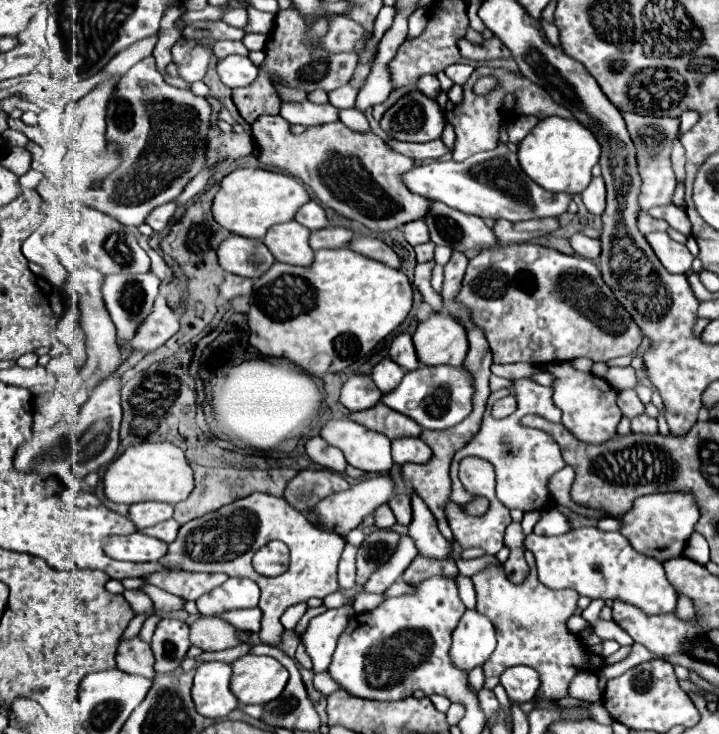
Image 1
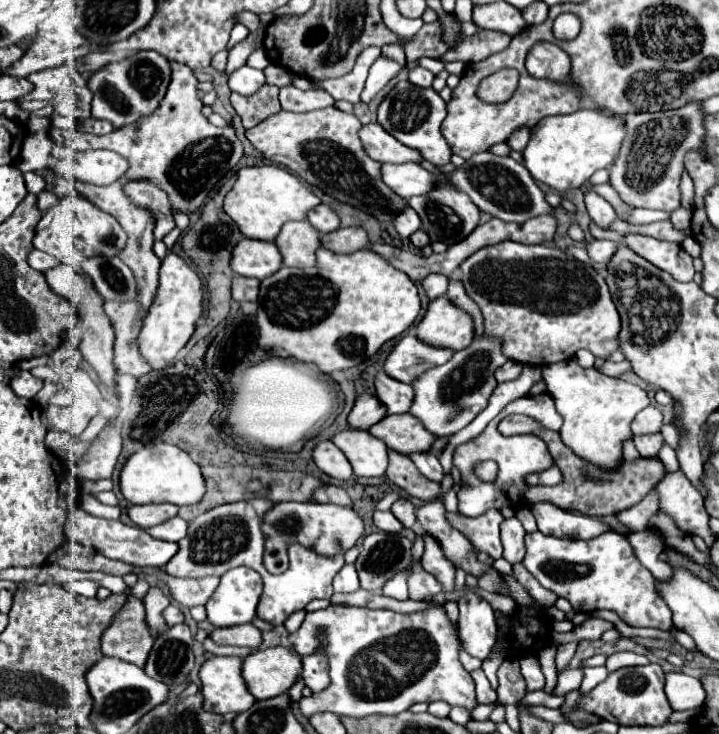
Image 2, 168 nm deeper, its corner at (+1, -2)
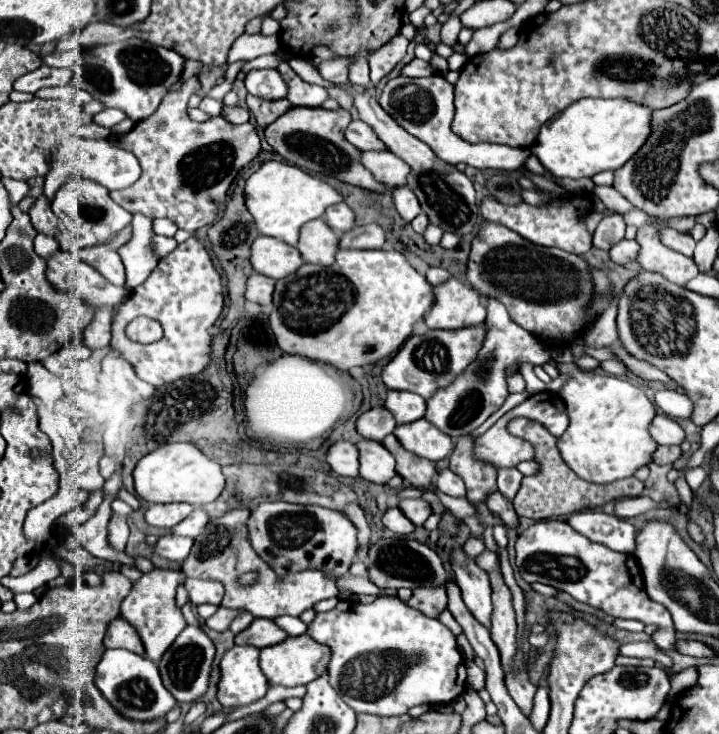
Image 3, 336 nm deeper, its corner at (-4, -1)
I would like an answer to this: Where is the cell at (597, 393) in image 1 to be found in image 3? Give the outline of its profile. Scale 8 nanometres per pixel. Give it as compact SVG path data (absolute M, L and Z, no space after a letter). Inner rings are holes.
M558 363L558 369L572 377L558 393L566 403L570 417L570 427L558 439L558 451L568 467L590 483L612 483L634 475L634 471L644 465L650 465L652 453L658 445L648 433L656 409L646 393L626 379L586 373L578 369L576 363Z

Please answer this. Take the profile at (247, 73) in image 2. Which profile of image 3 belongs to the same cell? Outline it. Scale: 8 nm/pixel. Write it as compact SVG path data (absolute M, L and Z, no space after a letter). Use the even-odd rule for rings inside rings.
M254 69L246 73L244 83L248 93L260 99L278 101L278 99L286 99L288 95L288 83L280 77L276 69Z

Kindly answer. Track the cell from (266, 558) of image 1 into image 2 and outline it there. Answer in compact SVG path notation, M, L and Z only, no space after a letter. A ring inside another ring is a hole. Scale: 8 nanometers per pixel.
M279 502L267 512L263 532L267 534L263 564L271 574L283 574L289 567L288 547L291 542L301 542L303 546L315 548L323 556L343 554L363 536L363 520L349 506L317 504L317 502Z

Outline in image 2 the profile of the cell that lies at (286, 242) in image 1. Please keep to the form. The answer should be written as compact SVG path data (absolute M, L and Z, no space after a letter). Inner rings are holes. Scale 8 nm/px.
M287 222L275 238L283 256L283 266L311 268L315 266L315 250L319 248L319 232L307 222Z

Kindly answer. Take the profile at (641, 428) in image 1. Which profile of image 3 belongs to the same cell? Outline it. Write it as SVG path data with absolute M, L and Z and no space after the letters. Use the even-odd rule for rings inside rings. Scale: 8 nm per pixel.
M658 447L656 449L656 453L654 453L654 463L656 465L672 465L678 457L682 455L682 451L680 451L680 447Z

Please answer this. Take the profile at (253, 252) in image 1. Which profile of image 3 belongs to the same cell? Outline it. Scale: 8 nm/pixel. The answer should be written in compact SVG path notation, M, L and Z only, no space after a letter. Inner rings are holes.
M260 235L252 245L252 267L256 273L280 279L296 273L300 265L304 265L300 251L276 237Z

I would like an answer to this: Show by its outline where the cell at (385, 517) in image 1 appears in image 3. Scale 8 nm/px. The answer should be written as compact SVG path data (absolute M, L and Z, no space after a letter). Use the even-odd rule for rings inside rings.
M388 509L382 517L382 523L396 535L410 535L414 531L412 521L408 521L400 509Z

